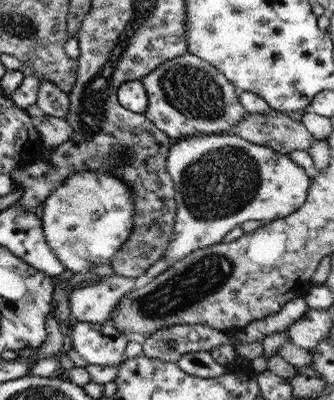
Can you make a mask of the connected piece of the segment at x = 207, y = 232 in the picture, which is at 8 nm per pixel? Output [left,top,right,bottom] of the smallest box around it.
[165,133,309,266]

